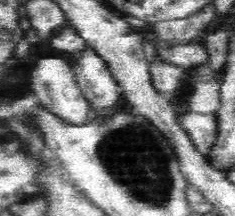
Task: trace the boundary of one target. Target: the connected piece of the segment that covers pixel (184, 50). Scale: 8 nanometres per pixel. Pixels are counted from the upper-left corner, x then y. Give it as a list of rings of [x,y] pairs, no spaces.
[[[202,40],[187,42],[167,48],[167,50],[157,49],[157,56],[166,58],[168,62],[181,66],[184,69],[195,71],[197,68],[205,68],[211,65],[211,56],[207,50],[207,45]]]

